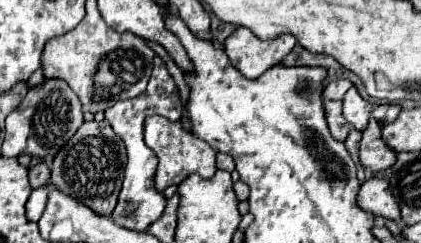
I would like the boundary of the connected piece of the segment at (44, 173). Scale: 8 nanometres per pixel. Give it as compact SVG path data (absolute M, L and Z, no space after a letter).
M41 161L34 168L31 168L28 173L28 179L32 189L40 188L40 186L46 186L50 182L50 169L45 161Z

